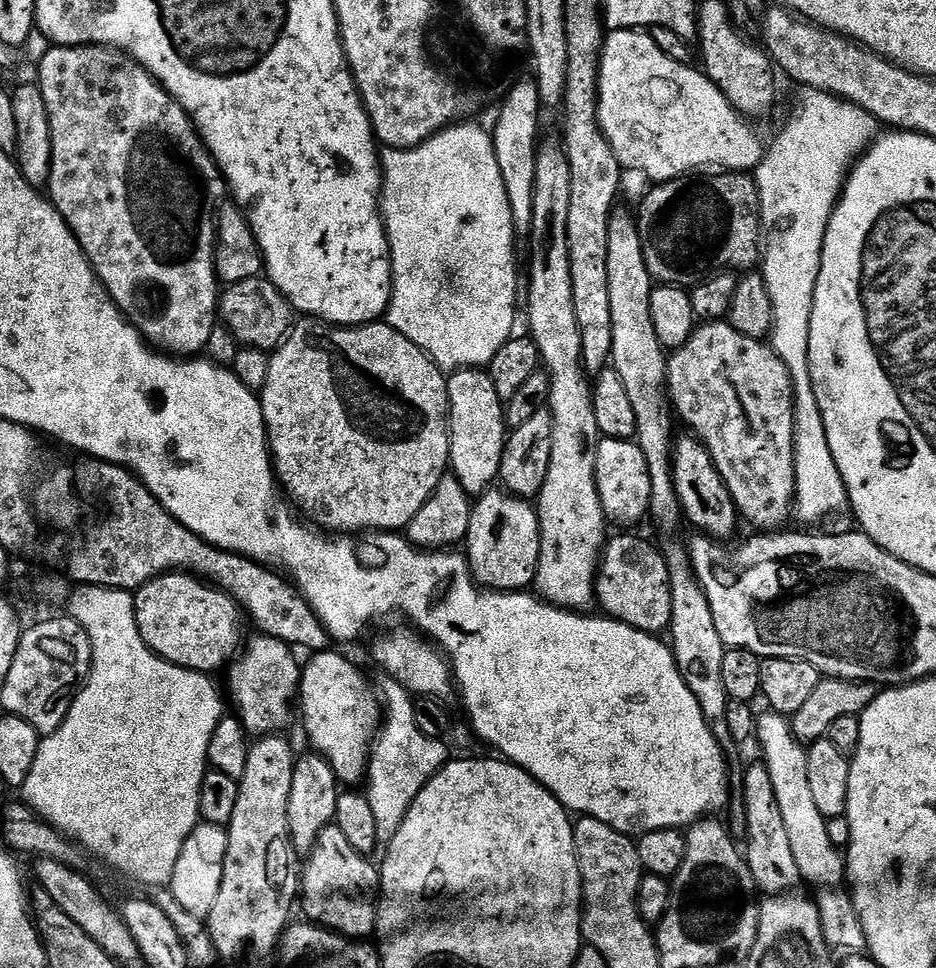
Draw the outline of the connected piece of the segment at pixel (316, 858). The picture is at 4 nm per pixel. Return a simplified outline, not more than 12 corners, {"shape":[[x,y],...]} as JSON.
{"shape":[[338,830],[306,853],[309,921],[350,940],[376,930],[377,865]]}

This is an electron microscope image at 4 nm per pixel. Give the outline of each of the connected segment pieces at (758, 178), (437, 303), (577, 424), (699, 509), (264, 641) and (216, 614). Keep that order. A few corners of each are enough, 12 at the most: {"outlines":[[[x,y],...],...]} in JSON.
{"outlines":[[[804,88],[754,170],[770,347],[796,401],[794,516],[848,504],[808,369],[828,220],[877,139]],[[489,129],[382,156],[386,322],[445,374],[513,339]],[[539,145],[528,324],[554,442],[535,595],[596,599],[602,439],[570,282],[570,162]],[[695,436],[675,441],[672,473],[683,519],[720,542],[736,503]],[[256,634],[226,668],[235,715],[253,737],[283,733],[302,671]],[[182,572],[135,593],[140,637],[210,674],[241,647],[242,609]]]}

